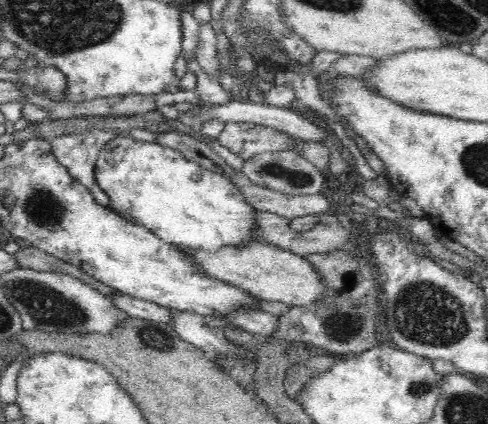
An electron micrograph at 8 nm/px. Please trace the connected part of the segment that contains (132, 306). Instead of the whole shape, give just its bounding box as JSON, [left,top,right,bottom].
[108,292,172,324]

